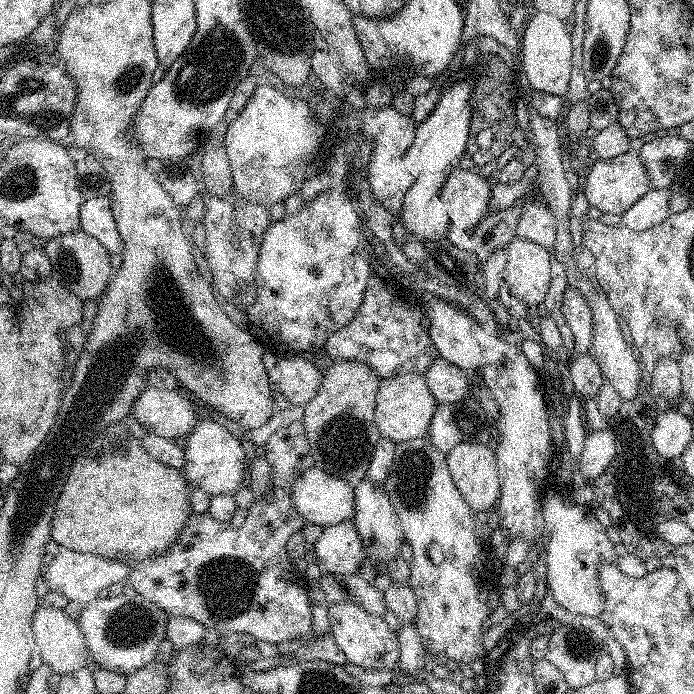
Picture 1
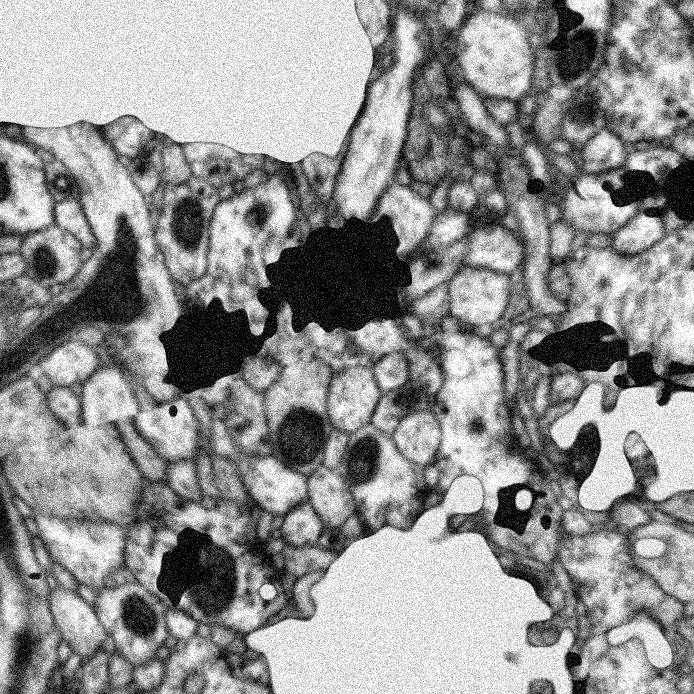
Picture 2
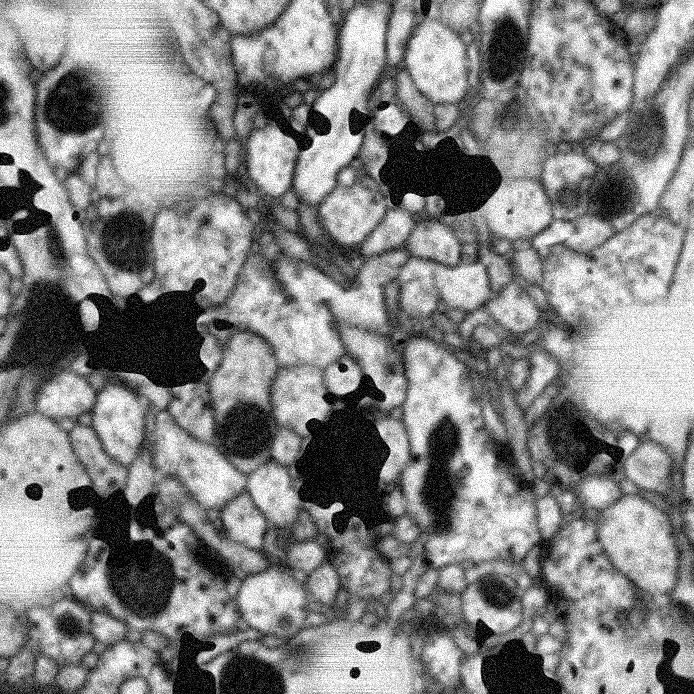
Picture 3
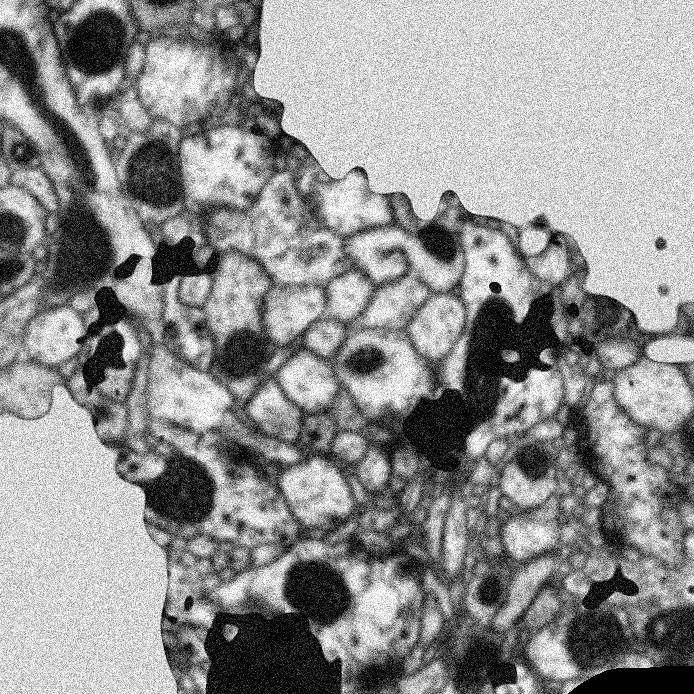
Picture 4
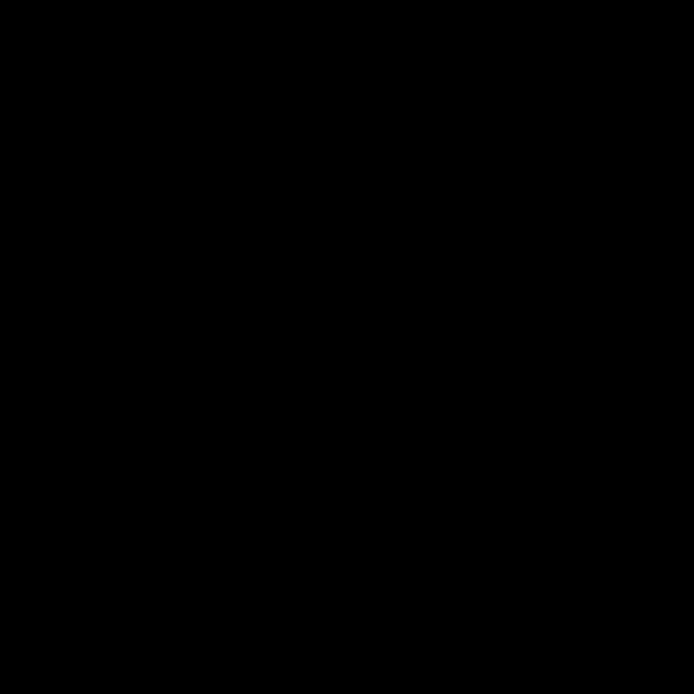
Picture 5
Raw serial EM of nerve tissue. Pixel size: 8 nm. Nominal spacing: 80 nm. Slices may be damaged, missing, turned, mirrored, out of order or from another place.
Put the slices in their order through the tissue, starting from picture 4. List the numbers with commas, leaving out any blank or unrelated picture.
4, 3, 2, 1

